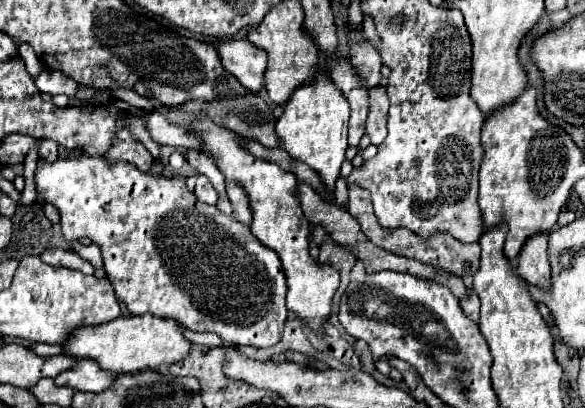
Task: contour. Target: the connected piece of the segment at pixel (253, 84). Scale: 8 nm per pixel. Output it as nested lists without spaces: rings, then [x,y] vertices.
[[[227,40],[217,46],[223,68],[231,72],[249,92],[259,92],[265,84],[267,54],[247,40]]]

